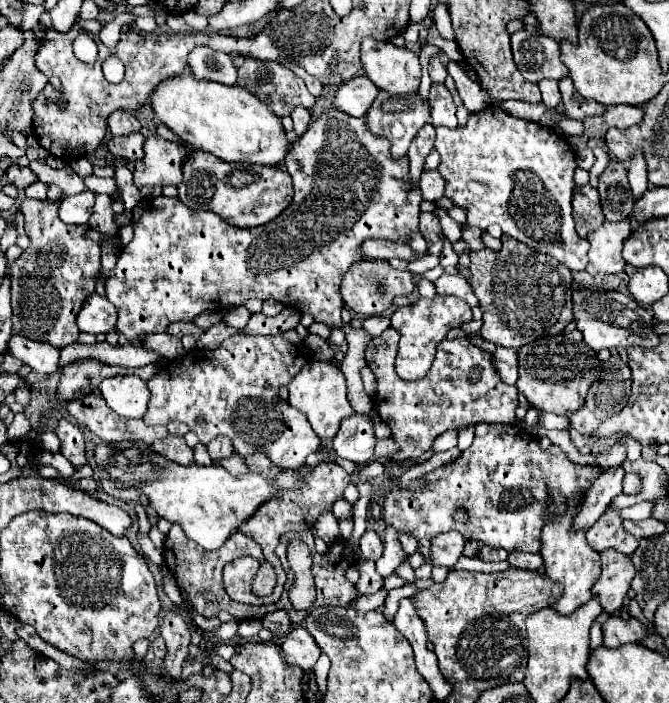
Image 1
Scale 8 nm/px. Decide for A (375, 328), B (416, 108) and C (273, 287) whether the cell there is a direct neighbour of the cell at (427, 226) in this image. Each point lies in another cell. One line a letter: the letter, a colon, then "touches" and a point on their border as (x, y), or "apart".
A: apart
B: apart
C: touches (418, 220)

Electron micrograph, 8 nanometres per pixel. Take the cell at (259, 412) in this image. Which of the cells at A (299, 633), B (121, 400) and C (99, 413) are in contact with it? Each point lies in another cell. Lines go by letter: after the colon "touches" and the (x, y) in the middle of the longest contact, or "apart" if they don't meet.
A: apart
B: touches (149, 399)
C: touches (151, 426)

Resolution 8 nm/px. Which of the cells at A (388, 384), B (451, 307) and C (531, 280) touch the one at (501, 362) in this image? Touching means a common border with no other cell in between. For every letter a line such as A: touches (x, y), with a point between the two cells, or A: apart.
A: touches (497, 372)
B: apart
C: touches (508, 347)

